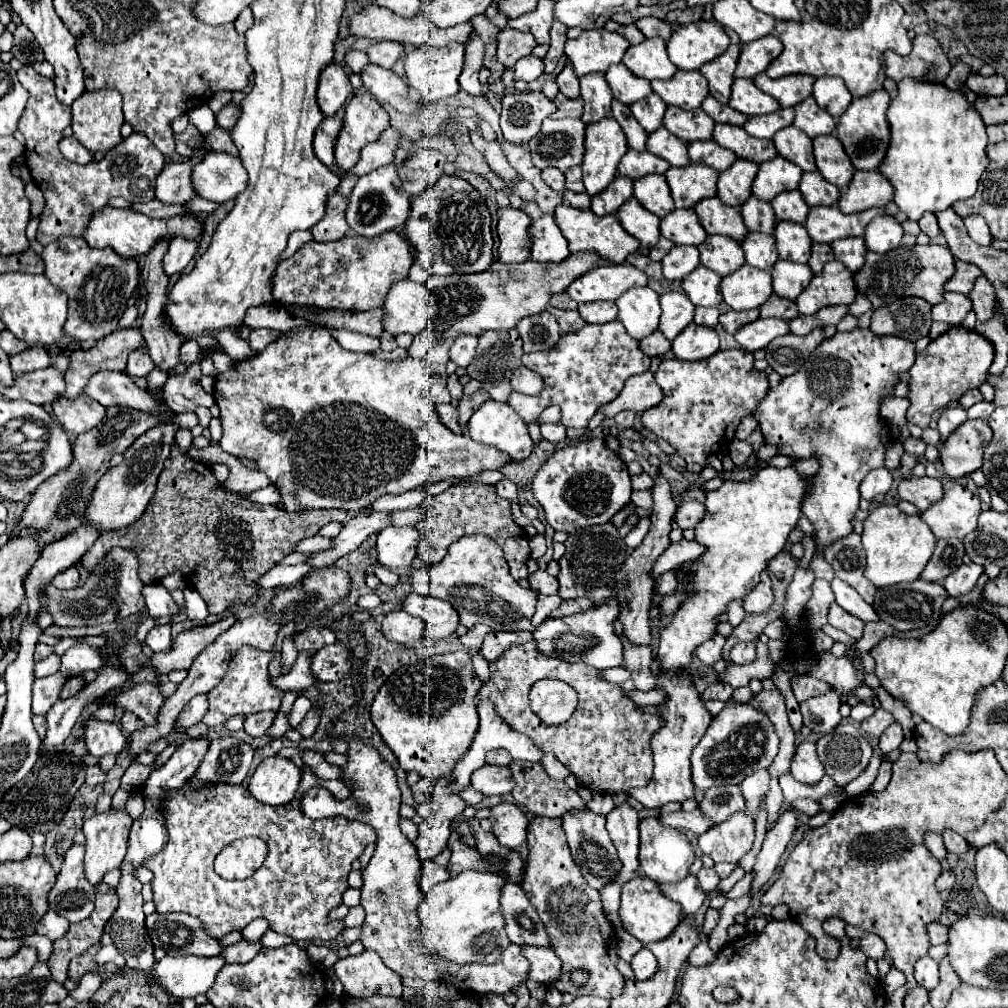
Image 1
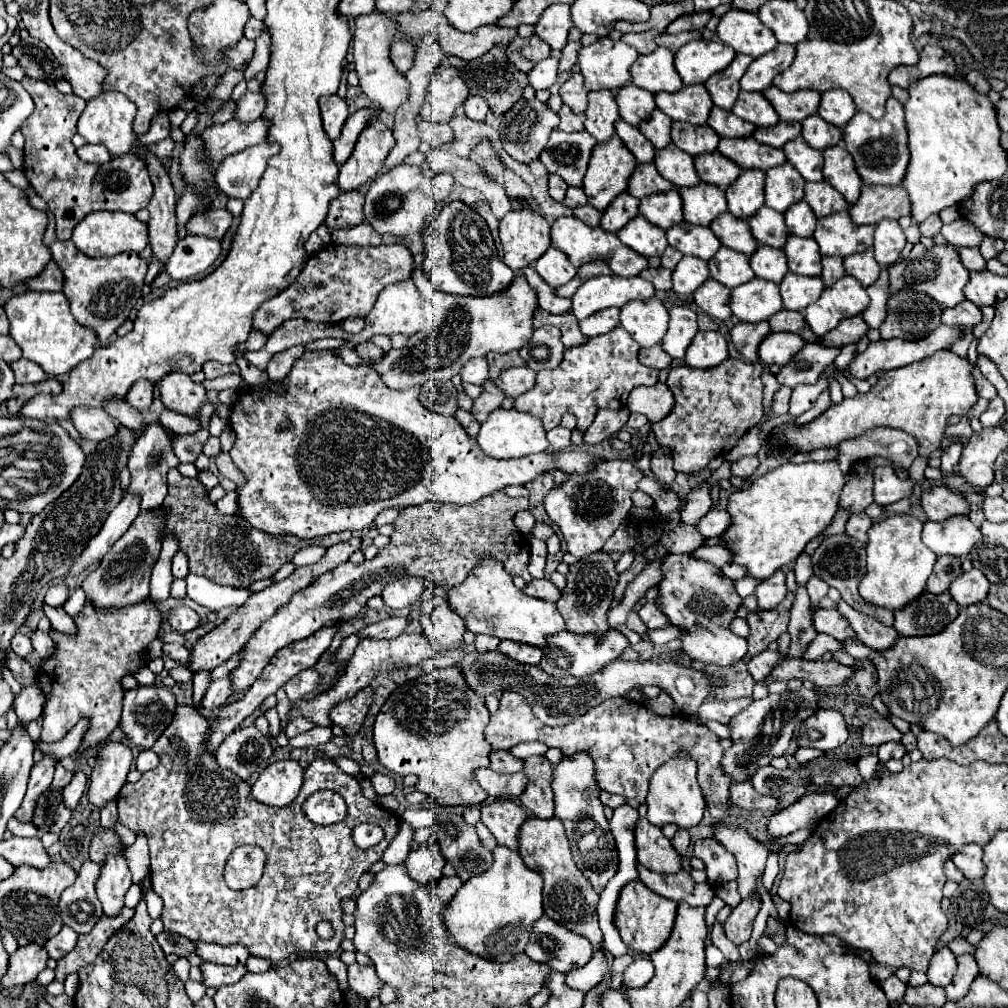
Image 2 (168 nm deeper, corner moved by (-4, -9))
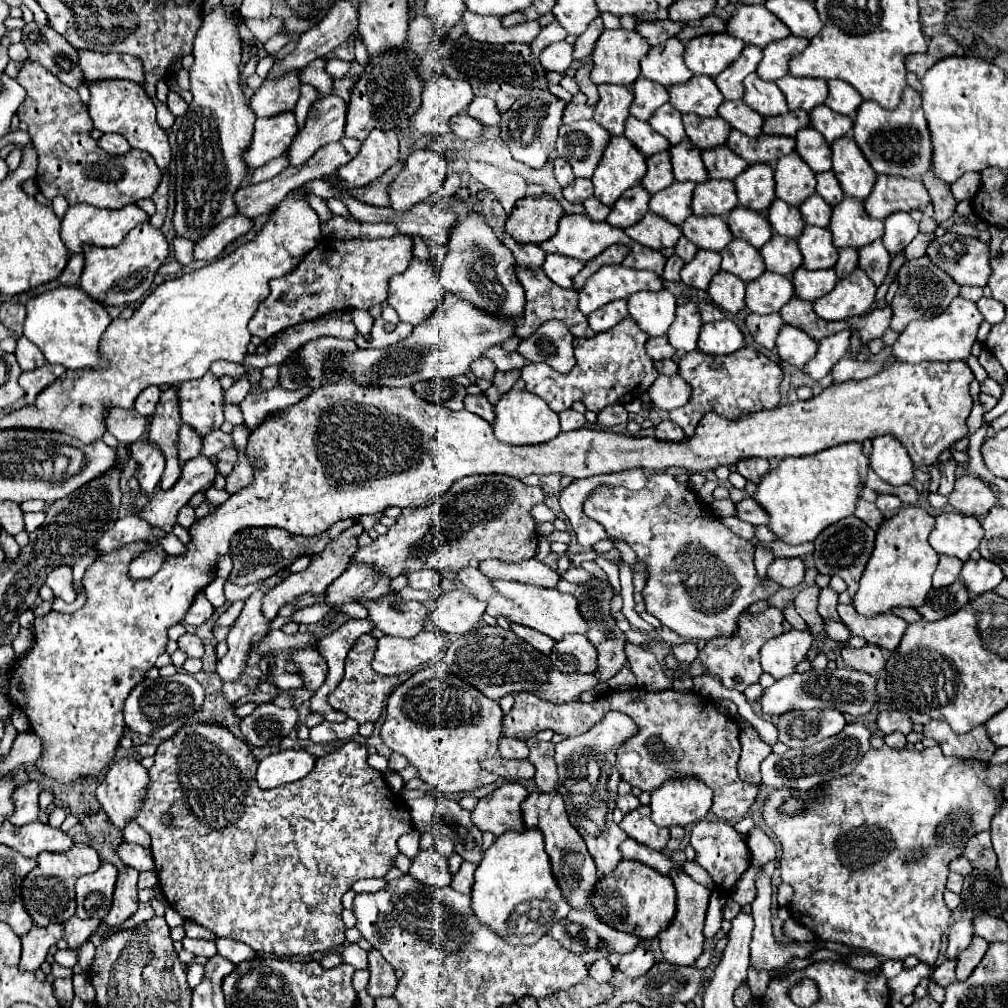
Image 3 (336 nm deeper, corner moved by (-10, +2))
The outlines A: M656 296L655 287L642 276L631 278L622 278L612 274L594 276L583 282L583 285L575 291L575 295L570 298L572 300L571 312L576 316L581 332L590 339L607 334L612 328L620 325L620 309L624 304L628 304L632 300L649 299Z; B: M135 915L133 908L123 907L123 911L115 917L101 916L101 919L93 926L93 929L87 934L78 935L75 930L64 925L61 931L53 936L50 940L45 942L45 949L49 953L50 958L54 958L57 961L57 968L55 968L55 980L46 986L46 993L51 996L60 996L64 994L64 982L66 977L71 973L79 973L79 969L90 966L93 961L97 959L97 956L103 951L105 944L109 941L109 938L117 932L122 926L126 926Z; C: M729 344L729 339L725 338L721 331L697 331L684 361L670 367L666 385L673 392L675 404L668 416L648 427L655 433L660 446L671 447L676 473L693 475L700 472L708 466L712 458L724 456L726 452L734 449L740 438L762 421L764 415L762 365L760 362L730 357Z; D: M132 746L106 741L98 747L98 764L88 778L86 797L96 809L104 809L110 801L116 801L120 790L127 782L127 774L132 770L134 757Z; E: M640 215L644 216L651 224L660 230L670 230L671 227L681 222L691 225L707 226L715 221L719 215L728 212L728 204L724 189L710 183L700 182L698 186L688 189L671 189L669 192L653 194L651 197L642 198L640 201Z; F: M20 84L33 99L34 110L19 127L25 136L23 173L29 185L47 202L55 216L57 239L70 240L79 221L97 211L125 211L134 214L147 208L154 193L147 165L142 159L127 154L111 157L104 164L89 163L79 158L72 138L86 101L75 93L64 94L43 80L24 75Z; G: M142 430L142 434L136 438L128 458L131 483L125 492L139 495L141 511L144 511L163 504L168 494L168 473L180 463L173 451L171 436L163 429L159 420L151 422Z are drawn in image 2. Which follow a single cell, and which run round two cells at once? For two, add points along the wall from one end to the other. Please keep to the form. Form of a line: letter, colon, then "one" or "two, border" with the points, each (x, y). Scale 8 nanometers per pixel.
A: two, border (620, 308), (613, 306), (605, 307), (578, 321)
B: two, border (78, 935), (74, 948), (56, 960)
C: two, border (729, 357), (726, 357), (712, 367), (706, 368), (693, 367), (681, 363)
D: one
E: two, border (679, 189), (678, 193), (682, 200), (684, 220)
F: one
G: one

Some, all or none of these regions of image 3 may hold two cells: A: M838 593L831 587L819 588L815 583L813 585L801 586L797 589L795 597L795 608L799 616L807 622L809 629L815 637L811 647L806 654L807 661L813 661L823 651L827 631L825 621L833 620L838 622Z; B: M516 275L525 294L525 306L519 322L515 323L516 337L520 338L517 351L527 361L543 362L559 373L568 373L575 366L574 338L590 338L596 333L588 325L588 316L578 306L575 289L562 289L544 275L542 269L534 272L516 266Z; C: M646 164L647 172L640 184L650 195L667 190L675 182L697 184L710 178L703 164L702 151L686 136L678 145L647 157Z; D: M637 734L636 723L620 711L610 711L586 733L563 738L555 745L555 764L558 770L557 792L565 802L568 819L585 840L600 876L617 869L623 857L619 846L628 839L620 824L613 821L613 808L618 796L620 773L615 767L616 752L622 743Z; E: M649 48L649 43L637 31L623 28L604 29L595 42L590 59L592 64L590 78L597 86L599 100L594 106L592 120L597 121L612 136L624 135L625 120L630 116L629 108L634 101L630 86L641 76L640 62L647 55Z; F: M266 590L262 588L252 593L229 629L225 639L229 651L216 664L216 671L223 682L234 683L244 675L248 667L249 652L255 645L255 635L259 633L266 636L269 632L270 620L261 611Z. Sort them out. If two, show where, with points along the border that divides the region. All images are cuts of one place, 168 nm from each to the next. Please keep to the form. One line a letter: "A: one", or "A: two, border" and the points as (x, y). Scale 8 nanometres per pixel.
A: two, border (821, 588), (818, 592), (816, 610), (826, 619)
B: two, border (574, 337), (561, 321), (551, 318), (543, 322), (527, 338), (520, 340)
C: two, border (668, 150), (673, 177), (676, 181)
D: one
E: two, border (597, 86), (602, 84), (629, 86)
F: one

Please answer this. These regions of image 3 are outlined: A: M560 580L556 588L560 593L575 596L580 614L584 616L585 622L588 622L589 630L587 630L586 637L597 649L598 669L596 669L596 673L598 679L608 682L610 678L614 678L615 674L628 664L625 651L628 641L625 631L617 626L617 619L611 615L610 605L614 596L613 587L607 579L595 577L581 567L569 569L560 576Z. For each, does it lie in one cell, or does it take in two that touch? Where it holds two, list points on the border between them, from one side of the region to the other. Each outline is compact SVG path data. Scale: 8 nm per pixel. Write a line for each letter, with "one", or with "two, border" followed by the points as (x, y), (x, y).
A: two, border (592, 577), (581, 583), (561, 581)

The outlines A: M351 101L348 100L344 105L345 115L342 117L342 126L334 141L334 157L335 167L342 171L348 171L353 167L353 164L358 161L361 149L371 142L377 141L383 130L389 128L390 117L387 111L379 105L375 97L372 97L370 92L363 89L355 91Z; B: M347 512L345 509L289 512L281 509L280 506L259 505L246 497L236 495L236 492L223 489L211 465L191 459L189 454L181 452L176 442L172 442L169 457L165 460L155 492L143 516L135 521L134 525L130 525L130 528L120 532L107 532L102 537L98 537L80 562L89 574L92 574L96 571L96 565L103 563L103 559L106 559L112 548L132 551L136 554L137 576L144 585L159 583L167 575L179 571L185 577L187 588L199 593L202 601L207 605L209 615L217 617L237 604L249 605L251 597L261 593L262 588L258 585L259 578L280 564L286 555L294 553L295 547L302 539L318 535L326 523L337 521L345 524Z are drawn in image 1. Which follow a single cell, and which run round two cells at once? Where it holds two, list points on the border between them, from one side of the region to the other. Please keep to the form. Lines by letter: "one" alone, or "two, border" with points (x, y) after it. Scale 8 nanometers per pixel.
A: one
B: one

